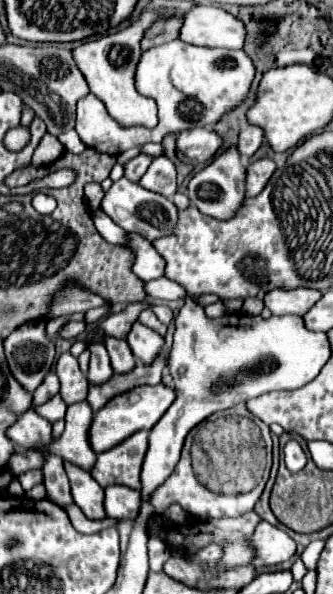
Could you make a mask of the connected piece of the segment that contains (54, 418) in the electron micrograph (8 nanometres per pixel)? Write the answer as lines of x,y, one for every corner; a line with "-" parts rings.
58,394
58,396
50,398
46,404
34,408
34,410
36,410
40,416
44,416
48,422
58,422
58,420
62,420
64,414
66,414
66,402
64,402
62,396

